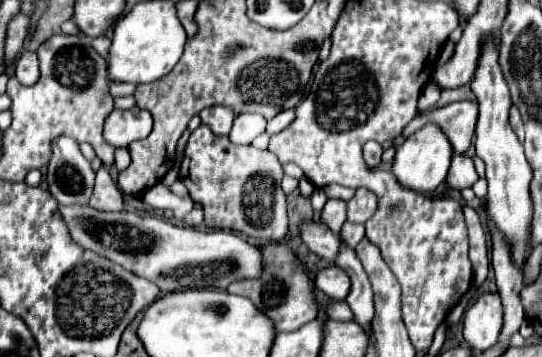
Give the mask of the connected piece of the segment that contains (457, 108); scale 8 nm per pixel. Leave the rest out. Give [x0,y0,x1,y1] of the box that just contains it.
[404,101,478,153]

